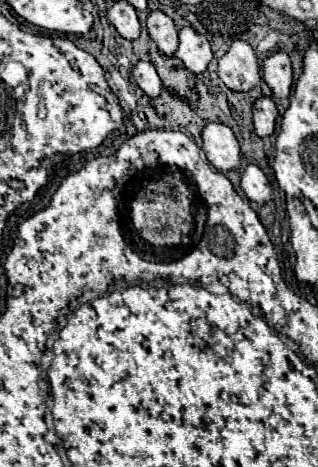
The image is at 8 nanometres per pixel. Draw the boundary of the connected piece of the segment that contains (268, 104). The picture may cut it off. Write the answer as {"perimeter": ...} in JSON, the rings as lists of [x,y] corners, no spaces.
{"perimeter":[[[259,97],[253,105],[253,125],[259,137],[269,137],[275,133],[277,125],[277,107],[271,97]]]}

